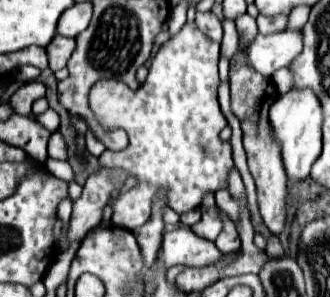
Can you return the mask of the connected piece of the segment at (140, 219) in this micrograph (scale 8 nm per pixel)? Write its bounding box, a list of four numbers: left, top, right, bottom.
[90,24,234,230]

